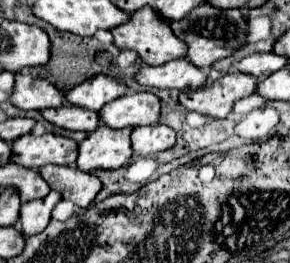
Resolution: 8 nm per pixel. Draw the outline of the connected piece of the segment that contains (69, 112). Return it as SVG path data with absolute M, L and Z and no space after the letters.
M62 105L58 109L42 109L44 119L54 123L56 127L68 131L94 131L100 125L100 115L88 109L78 109L76 105Z

